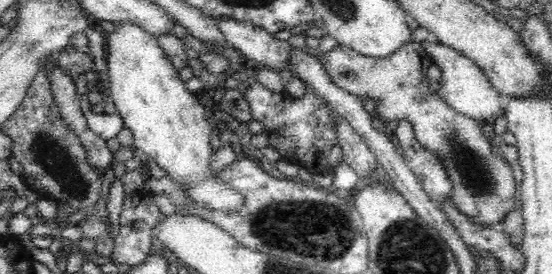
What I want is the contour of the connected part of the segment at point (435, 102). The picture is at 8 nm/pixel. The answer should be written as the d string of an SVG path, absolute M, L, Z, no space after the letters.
M411 41L397 51L375 57L361 55L351 48L338 44L319 58L328 77L331 78L331 82L337 88L345 90L361 100L377 101L376 115L383 122L406 119L412 125L417 143L426 151L436 153L444 166L446 177L450 179L452 185L450 199L453 199L454 207L463 215L474 220L474 223L492 226L503 221L505 215L517 205L519 193L517 193L517 181L513 176L511 165L501 155L497 155L497 151L492 148L489 138L482 132L479 123L456 113L455 110L447 106L447 102L440 98L439 93L431 91L429 85L432 83L427 78L427 69L432 62L421 43Z

